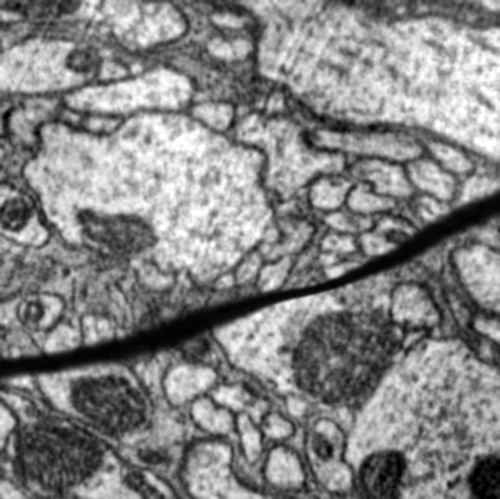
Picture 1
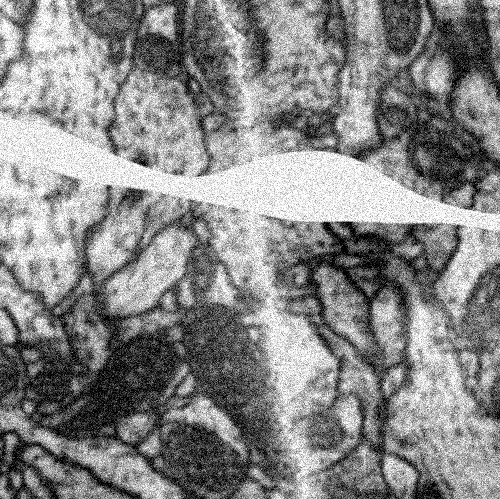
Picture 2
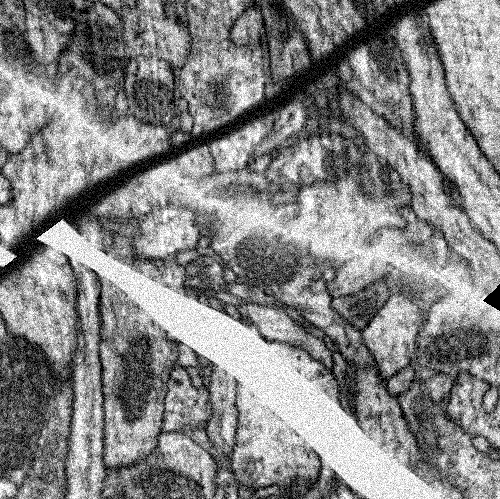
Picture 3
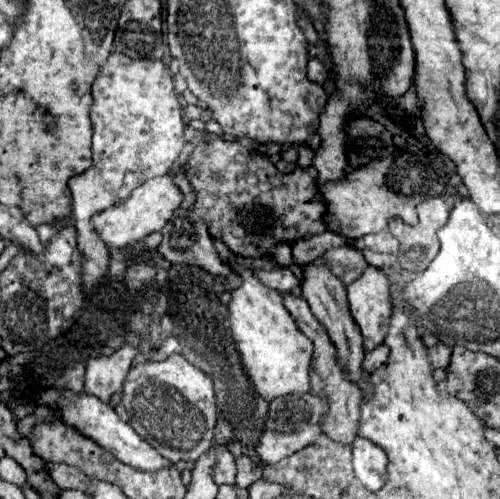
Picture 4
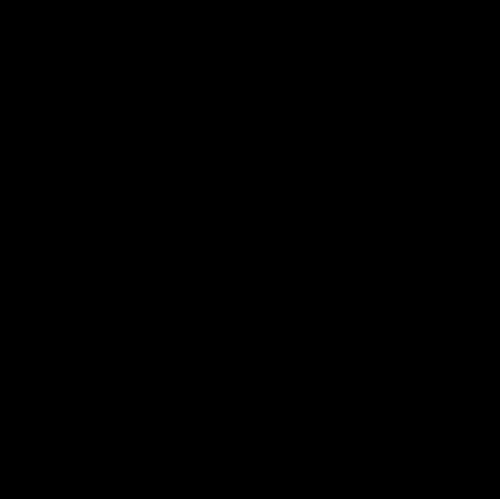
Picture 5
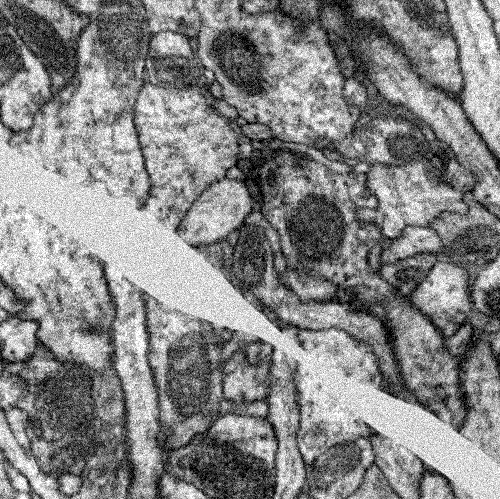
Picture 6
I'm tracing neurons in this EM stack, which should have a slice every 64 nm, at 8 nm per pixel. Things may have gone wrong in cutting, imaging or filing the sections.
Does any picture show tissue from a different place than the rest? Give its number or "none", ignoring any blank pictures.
1

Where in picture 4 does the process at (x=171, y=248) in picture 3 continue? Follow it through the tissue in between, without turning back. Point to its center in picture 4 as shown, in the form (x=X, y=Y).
(x=153, y=202)

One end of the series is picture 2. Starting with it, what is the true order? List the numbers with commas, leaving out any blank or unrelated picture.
2, 4, 6, 3

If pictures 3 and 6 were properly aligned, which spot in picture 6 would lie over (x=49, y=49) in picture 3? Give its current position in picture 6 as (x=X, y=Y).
(x=73, y=37)

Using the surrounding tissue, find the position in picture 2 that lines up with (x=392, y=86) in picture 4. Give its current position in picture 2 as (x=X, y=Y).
(x=410, y=53)

